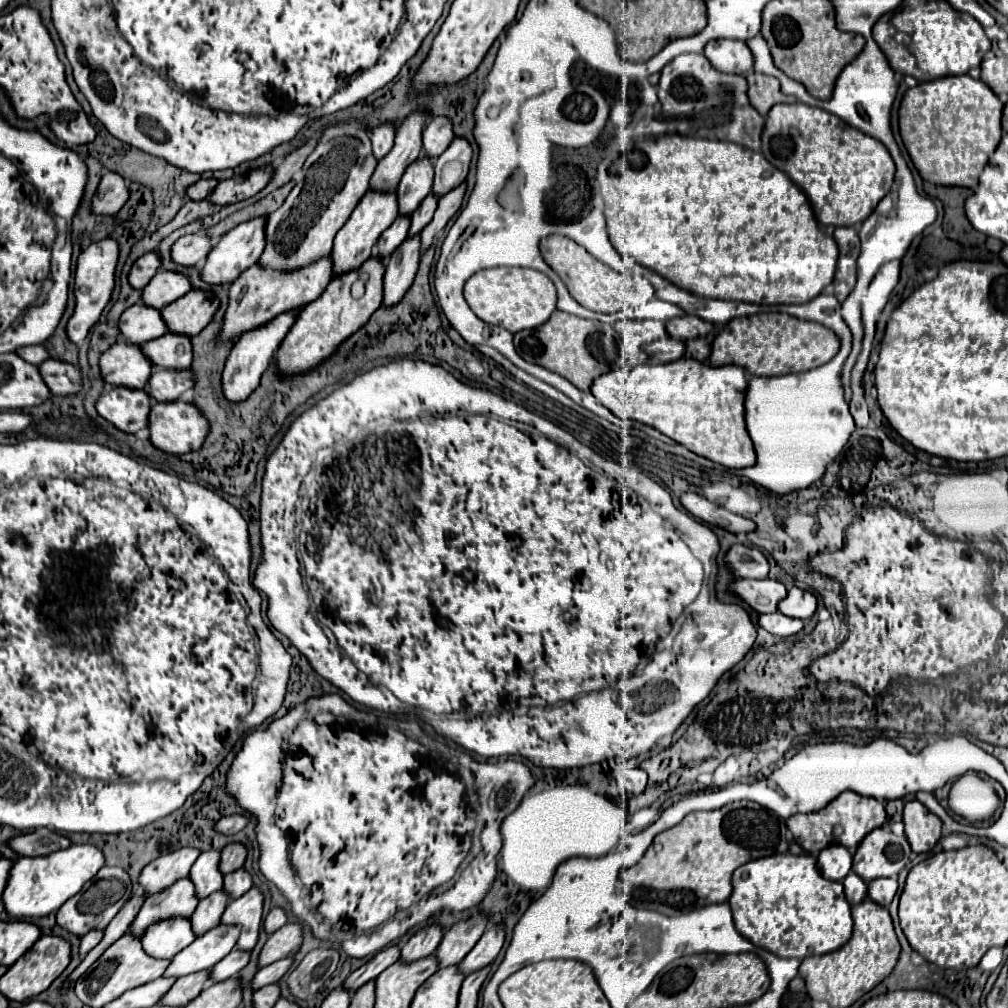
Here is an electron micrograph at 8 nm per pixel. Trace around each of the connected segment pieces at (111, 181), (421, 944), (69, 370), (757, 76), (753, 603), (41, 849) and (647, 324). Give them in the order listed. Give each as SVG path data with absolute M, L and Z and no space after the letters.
M106 171L102 175L98 193L92 201L92 207L96 213L114 215L124 207L124 203L128 201L128 195L130 195L130 191L128 191L126 179L114 171Z
M434 923L434 925L428 925L424 929L420 929L418 933L414 933L408 943L402 947L402 953L400 953L400 959L402 961L416 961L416 959L422 959L430 953L436 951L436 947L440 945L440 939L442 939L442 925L440 923Z
M48 359L40 365L40 373L52 395L74 395L82 387L82 371L78 365L60 359Z
M748 73L748 97L752 97L752 107L766 117L768 111L776 105L776 103L794 103L794 97L788 97L780 91L780 83L776 77L770 75L762 75L762 73Z
M740 579L730 587L758 613L776 613L778 603L786 597L786 587L772 579Z
M36 829L32 833L14 837L10 841L10 847L14 851L18 851L20 855L26 855L26 857L50 855L54 851L66 849L68 845L72 845L72 841L68 837L64 837L64 835L56 833L56 831L50 831L50 829Z
M642 321L642 329L644 329L644 339L646 341L656 341L662 337L668 337L664 331L664 321Z

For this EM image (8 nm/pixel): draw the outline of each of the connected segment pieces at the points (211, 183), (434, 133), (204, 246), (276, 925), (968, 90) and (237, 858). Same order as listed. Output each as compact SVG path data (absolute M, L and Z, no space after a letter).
M200 179L188 189L188 199L206 199L216 189L216 179Z
M434 117L426 131L422 133L422 141L424 141L424 155L436 159L438 155L444 153L444 149L450 145L450 141L454 139L454 131L452 131L452 119L450 117Z
M206 231L184 235L174 243L172 259L180 265L194 267L194 265L200 265L208 257L210 249L212 249L212 239L208 237Z
M274 907L274 909L266 915L266 919L264 919L264 929L266 929L268 933L274 933L274 931L280 929L282 925L286 925L286 921L288 921L288 913L286 913L282 907Z
M970 75L942 77L908 89L900 105L900 137L922 179L936 185L958 185L976 189L980 171L986 167L992 151L1002 139L1002 107L1004 105L996 97L996 93L984 81L972 79Z
M228 843L222 849L222 859L220 859L220 871L226 875L230 871L240 869L246 863L248 849L242 843Z

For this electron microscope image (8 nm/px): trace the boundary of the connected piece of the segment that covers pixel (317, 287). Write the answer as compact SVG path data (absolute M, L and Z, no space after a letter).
M326 255L324 259L318 259L316 263L310 263L308 267L300 267L300 271L268 271L268 267L260 267L258 263L248 267L248 271L244 271L240 279L236 279L230 287L230 305L224 315L220 339L222 341L230 337L238 339L244 331L264 325L278 313L312 303L322 295L324 287L332 281L334 277L332 267L334 263L330 255Z

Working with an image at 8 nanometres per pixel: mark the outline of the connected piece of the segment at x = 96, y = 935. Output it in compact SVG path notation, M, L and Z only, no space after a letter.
M90 931L88 935L84 935L80 941L80 955L84 957L88 951L92 951L98 945L98 941L102 939L102 935L104 935L102 931Z

